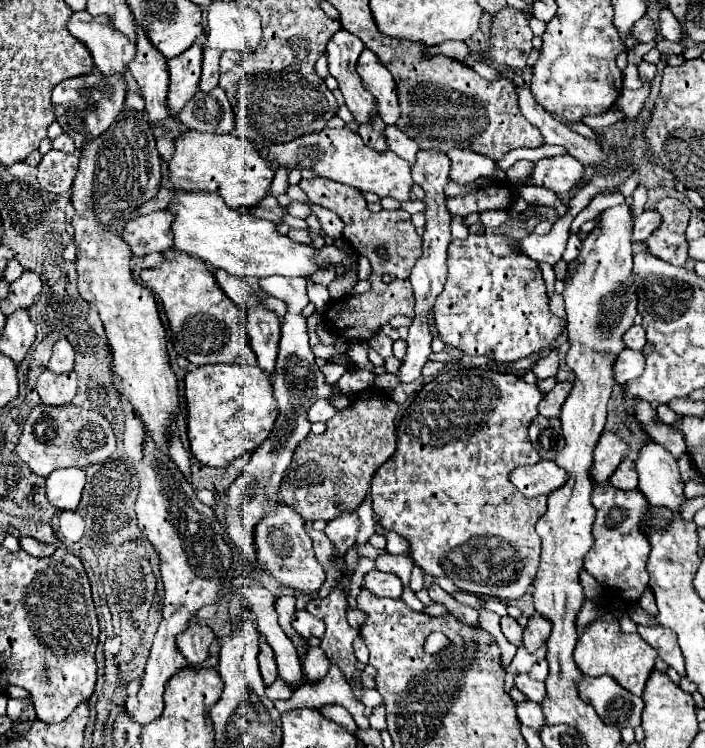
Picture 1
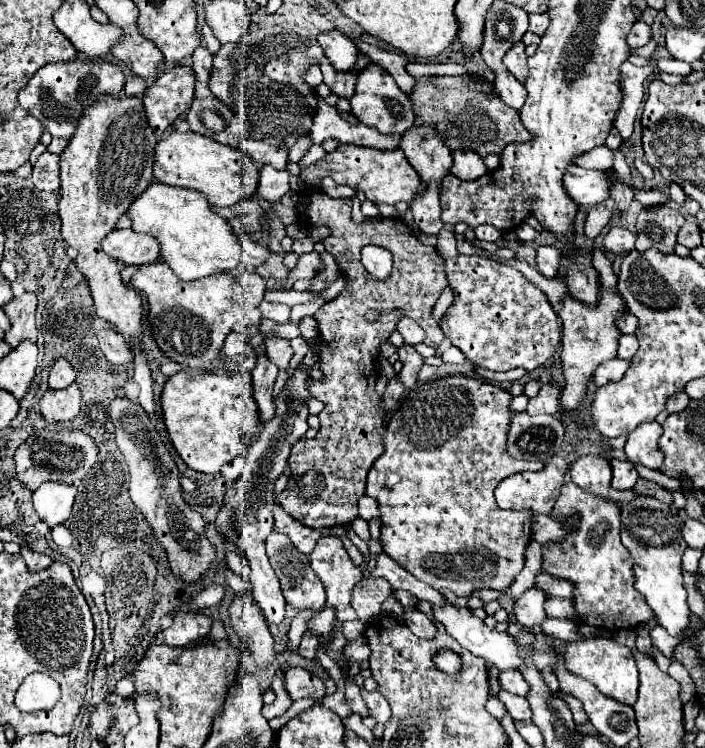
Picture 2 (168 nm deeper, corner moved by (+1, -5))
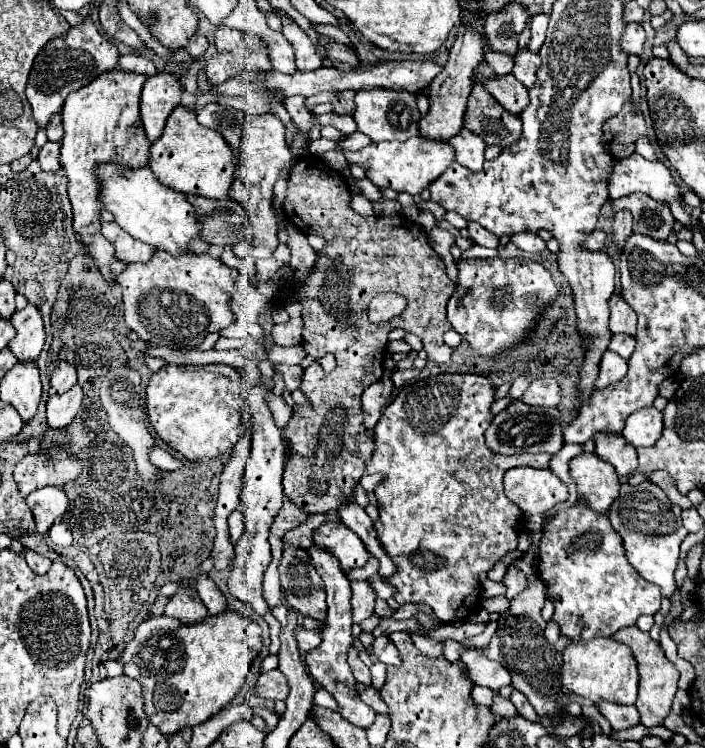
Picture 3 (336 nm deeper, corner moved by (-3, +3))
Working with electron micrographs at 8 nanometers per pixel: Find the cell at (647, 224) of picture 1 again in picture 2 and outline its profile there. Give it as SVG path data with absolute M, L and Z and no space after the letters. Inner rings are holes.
M612 227L610 233L604 237L604 249L610 253L622 253L622 251L632 251L636 241L636 233L620 227Z

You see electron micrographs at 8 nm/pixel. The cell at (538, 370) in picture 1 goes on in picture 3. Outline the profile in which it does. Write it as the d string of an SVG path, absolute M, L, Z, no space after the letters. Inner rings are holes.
M518 377L518 379L510 385L508 397L512 397L512 399L520 399L520 397L522 397L522 393L528 389L528 385L530 385L530 381L528 381L526 377Z

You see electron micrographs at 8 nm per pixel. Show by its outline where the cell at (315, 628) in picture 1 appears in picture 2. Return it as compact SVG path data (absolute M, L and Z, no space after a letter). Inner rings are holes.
M304 633L302 643L298 645L298 655L306 657L306 659L314 659L316 649L318 649L318 637L314 637L314 633Z

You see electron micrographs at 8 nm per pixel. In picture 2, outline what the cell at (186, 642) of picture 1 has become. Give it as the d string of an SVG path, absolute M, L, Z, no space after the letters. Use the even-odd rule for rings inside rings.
M176 613L172 627L162 631L162 639L170 647L188 647L210 635L212 621L200 613Z

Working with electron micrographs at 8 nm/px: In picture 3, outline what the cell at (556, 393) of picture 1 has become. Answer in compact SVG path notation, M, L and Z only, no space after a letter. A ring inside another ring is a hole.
M536 379L528 385L528 389L522 395L522 401L526 405L538 405L538 407L556 407L560 403L560 389L554 379Z

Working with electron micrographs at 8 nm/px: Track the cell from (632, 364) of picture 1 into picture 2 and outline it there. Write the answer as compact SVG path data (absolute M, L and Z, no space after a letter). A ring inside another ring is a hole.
M610 359L606 363L602 363L596 371L594 371L594 383L598 387L610 383L610 381L620 381L626 373L626 369L630 367L630 361L622 361L622 359Z

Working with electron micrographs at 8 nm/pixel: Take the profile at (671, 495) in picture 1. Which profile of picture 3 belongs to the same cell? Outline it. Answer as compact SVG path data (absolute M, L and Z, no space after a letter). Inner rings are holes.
M656 407L638 409L626 419L626 427L622 431L624 439L636 445L654 445L662 433L662 411Z

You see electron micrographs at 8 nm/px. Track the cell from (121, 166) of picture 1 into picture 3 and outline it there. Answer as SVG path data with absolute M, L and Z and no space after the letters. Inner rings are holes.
M110 69L110 73L102 73L102 77L96 77L90 85L70 93L66 97L64 107L62 107L64 137L62 137L60 161L62 161L62 167L66 169L66 175L68 175L68 195L70 195L72 209L74 209L74 229L78 235L82 235L82 241L86 243L90 257L96 261L104 279L110 283L114 283L114 279L110 277L110 263L114 261L114 247L100 233L102 205L98 199L98 181L94 177L94 167L98 161L116 161L116 163L128 165L128 167L148 165L150 141L146 139L146 133L142 129L142 121L140 121L140 93L142 93L142 85L146 79L148 77L140 75L140 73L126 73L124 69Z

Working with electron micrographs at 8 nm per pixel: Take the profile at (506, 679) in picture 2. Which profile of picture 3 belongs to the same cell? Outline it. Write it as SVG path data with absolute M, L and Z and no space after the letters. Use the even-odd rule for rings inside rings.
M468 649L460 655L460 661L466 667L466 675L474 685L488 687L492 691L498 691L504 685L510 685L510 673L498 663L490 661L482 649Z

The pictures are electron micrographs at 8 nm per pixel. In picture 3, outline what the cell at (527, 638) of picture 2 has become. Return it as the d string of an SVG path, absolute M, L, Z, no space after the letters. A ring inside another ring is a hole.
M528 575L526 589L518 593L518 597L510 601L510 609L498 617L498 629L486 647L486 657L496 659L502 665L506 665L506 669L510 669L514 689L528 697L538 715L566 717L564 705L568 703L568 695L564 693L564 687L560 683L560 665L552 655L550 643L544 639L546 621L540 615L544 601L544 583L536 575Z

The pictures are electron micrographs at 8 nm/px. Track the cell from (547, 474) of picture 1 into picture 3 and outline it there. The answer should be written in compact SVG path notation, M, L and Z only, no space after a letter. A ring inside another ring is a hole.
M514 467L504 475L504 493L524 515L542 515L568 499L568 487L550 471Z

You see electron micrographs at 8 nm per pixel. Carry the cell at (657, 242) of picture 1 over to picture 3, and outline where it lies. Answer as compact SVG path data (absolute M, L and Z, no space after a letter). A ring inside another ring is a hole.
M632 193L620 199L610 201L612 213L628 209L634 215L634 233L642 233L654 237L656 241L666 239L672 233L674 217L670 209L642 193Z

